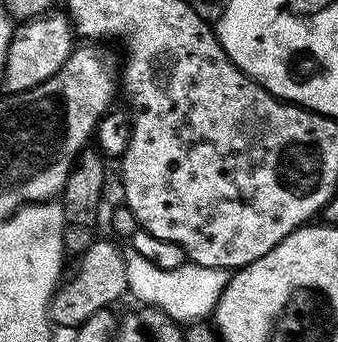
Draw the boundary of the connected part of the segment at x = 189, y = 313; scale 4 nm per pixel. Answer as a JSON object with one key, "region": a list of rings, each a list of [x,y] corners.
{"region":[[[138,253],[126,256],[125,266],[128,296],[133,296],[142,306],[163,310],[178,323],[197,323],[208,318],[217,308],[217,300],[221,298],[231,276],[230,270],[226,268],[216,269],[192,263],[174,269],[155,267],[155,263],[143,259],[143,255]]]}

